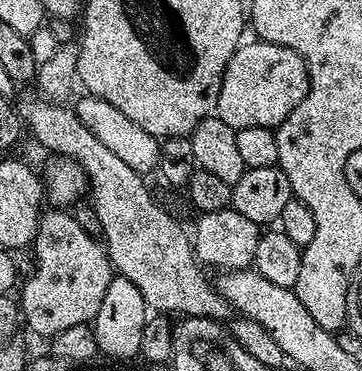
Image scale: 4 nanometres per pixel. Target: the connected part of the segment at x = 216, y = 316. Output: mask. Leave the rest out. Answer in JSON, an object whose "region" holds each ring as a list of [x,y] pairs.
{"region":[[[44,98],[36,99],[20,105],[19,115],[24,127],[47,151],[77,161],[85,172],[91,196],[93,192],[91,207],[102,223],[101,236],[116,275],[135,282],[146,305],[154,313],[178,312],[176,315],[181,318],[206,316],[218,322],[234,319],[233,308],[201,274],[203,268],[193,255],[190,233],[186,229],[184,232],[180,224],[157,205],[145,185],[146,177],[111,154],[111,150],[107,150],[107,146],[103,146],[103,142],[99,142],[83,122],[79,122],[72,107]]]}

